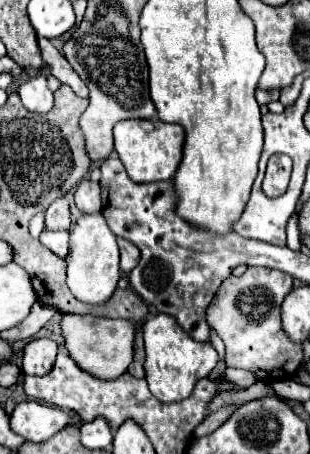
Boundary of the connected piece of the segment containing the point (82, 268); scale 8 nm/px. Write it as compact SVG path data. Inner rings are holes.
M101 212L83 214L73 230L69 240L69 254L67 254L67 286L73 296L87 304L103 304L117 288L119 282L119 248L117 236L107 226Z

